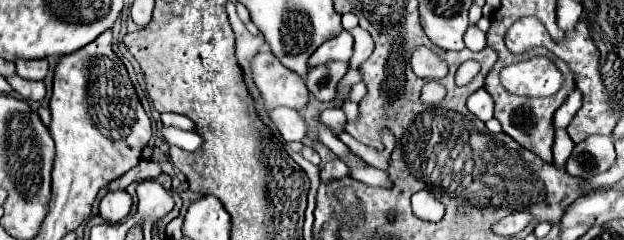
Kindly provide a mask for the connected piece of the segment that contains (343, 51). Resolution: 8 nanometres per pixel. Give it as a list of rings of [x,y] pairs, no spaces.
[[[341,30],[341,34],[337,34],[335,38],[323,42],[309,58],[309,66],[317,66],[317,64],[327,64],[331,60],[345,60],[349,62],[351,58],[351,48],[353,48],[353,38],[347,30]]]

